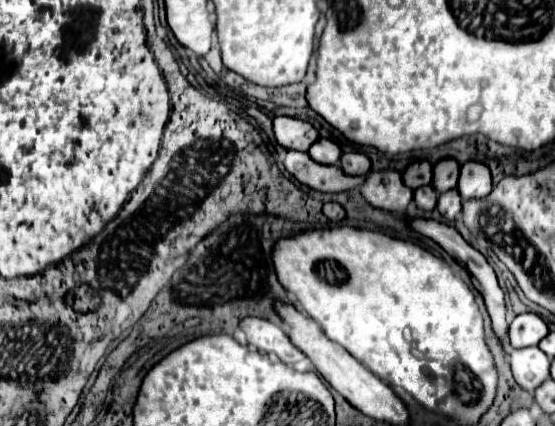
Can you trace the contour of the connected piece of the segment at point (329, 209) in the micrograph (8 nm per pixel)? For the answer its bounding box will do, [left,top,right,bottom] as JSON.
[324,202,344,222]

